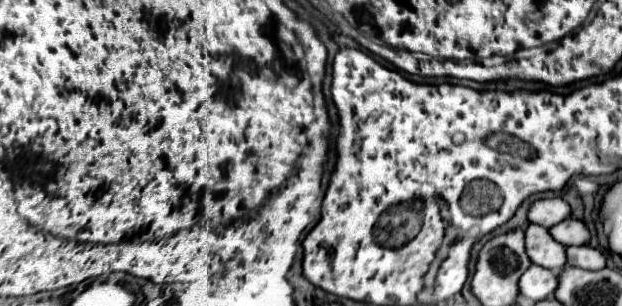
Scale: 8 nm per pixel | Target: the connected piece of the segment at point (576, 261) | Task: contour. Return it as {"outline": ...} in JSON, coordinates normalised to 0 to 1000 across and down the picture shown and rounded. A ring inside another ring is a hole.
{"outline":[[[939,801],[939,807],[910,807],[910,853],[920,873],[949,879],[949,886],[961,886],[961,879],[974,873],[971,833],[961,814],[952,814],[945,801]]]}

